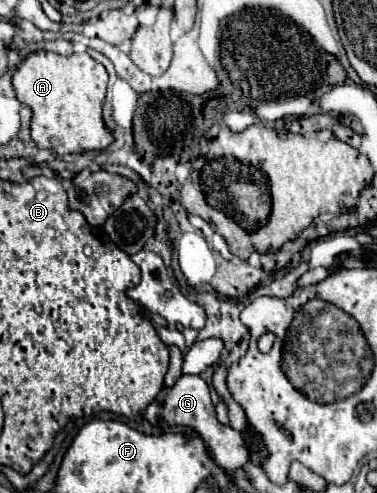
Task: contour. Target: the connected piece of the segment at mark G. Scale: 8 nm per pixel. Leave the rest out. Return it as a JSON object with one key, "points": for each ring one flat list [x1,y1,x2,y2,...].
{"points":[[181,375,181,379,177,379,173,387,163,387,159,395,147,405,145,417,149,419,151,425,163,427,163,429,175,427,175,425,191,427,193,431,197,431,197,435,205,439,205,443,209,443,209,451,213,459,217,459,217,463,221,463,221,467,229,471,243,469,243,465,247,463,247,449,245,449,241,433,229,425,219,423,215,405,211,403,209,385,199,375]]}

